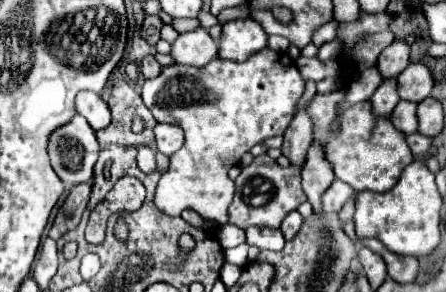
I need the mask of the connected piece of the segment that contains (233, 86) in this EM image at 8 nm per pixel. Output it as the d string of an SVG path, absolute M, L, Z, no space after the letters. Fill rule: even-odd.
M262 48L246 62L214 58L204 68L164 66L158 78L144 82L142 100L156 122L180 126L186 142L182 150L170 156L170 170L162 176L164 184L158 182L156 188L156 206L168 216L180 216L184 208L192 208L204 220L212 220L218 226L226 224L228 206L234 196L234 184L230 184L230 178L226 180L228 170L254 144L284 134L302 94L304 78L296 62L286 52L274 52L270 48Z

